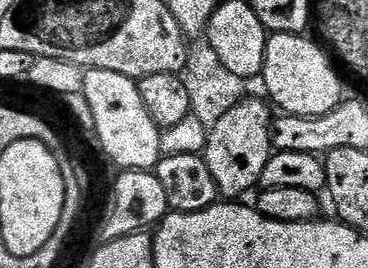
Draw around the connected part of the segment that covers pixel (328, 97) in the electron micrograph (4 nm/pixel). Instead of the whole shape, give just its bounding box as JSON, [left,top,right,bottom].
[260,32,344,116]

